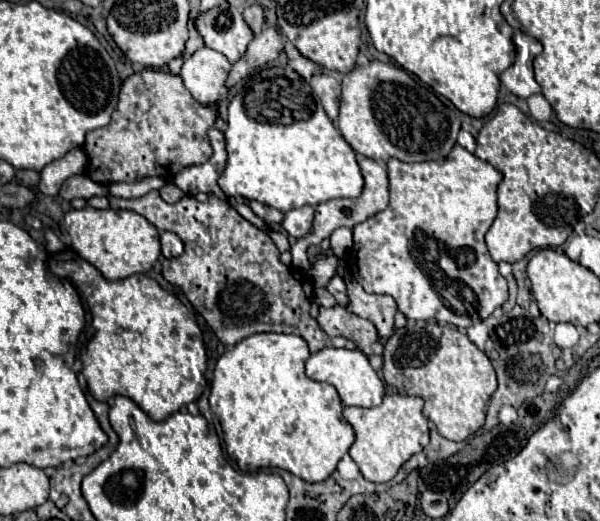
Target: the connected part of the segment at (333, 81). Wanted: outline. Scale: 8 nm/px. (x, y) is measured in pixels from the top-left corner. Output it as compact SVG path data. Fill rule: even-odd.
M319 74L319 76L313 76L309 84L313 92L321 98L321 104L327 116L335 124L339 116L339 80L335 78L335 74Z

